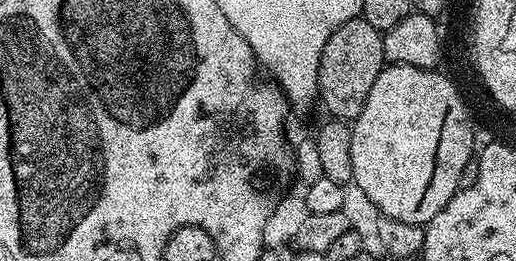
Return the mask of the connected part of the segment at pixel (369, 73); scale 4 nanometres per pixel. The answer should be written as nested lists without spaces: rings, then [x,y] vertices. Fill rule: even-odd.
[[[362,16],[343,23],[325,43],[321,65],[318,67],[318,98],[328,112],[327,115],[334,120],[354,121],[384,67],[382,32],[370,26]]]

